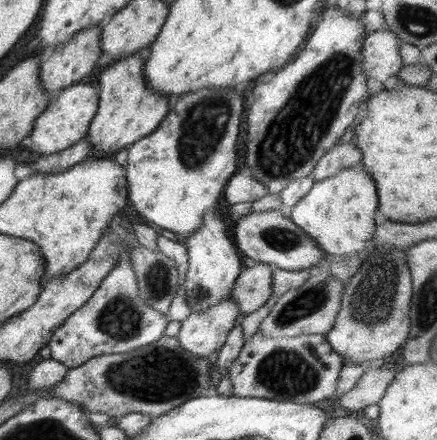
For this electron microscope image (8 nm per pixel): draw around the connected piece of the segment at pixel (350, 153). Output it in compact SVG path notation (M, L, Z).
M354 140L348 144L336 144L316 163L311 177L318 182L336 176L343 168L357 166L360 160L362 160L362 152L354 146Z

